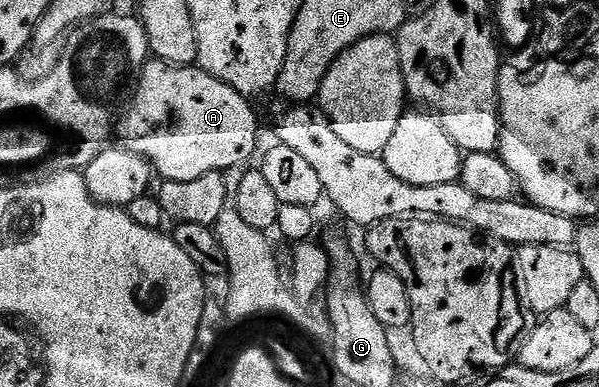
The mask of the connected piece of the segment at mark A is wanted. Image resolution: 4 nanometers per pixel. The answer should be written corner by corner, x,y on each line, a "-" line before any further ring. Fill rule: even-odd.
156,60
146,62
139,71
139,77
137,91
125,115
122,118
120,115
115,130
118,135
121,133
120,141
143,155
164,181
196,180
207,172
230,172
236,166
244,167
244,162
256,152
257,114
249,107
250,99
223,84
223,80
196,65
170,66

